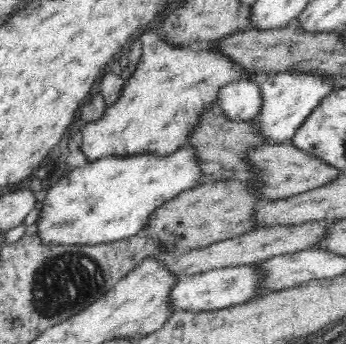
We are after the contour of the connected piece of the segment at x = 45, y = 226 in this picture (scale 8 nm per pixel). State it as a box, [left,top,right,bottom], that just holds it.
[38,146,202,245]

